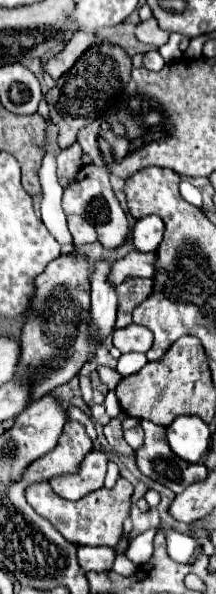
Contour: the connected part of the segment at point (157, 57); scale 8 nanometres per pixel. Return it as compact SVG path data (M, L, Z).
M150 49L150 51L146 51L146 53L142 55L142 65L144 65L146 69L150 69L150 71L158 71L158 69L162 69L162 67L166 65L166 61L164 61L162 55L158 53L158 49Z

